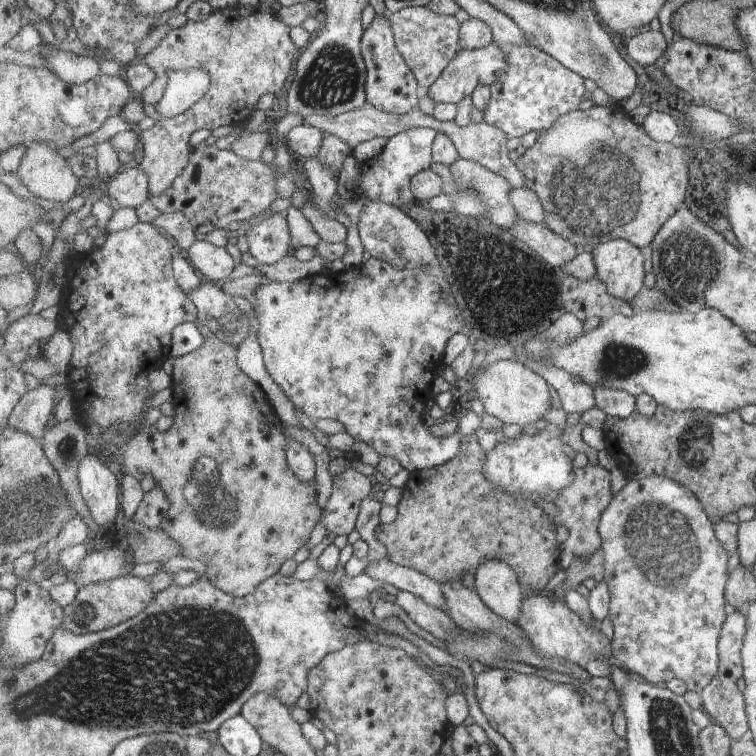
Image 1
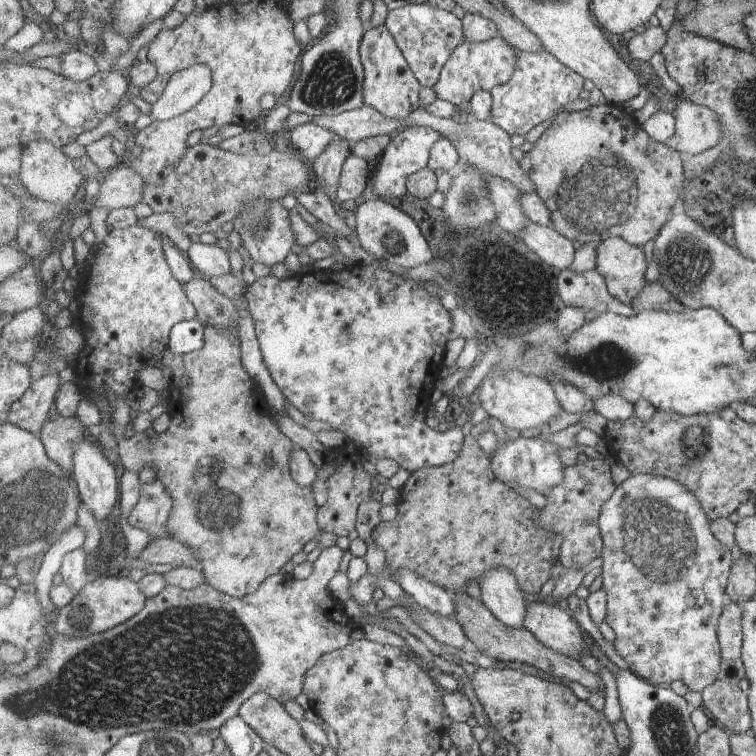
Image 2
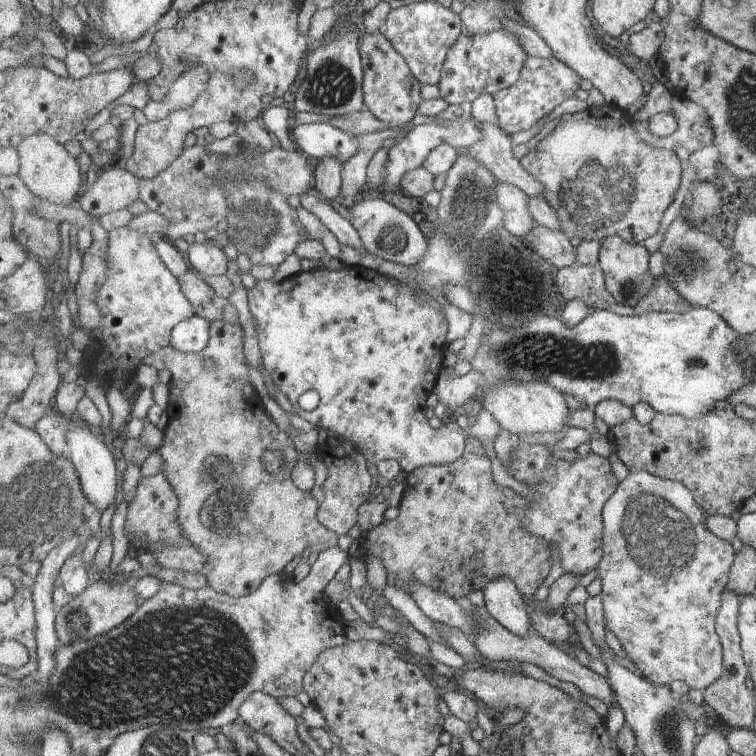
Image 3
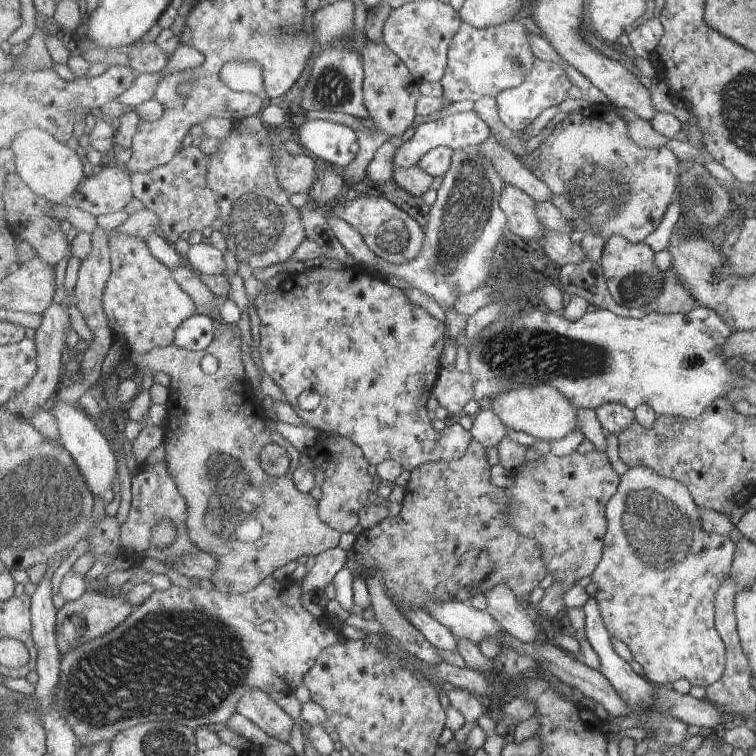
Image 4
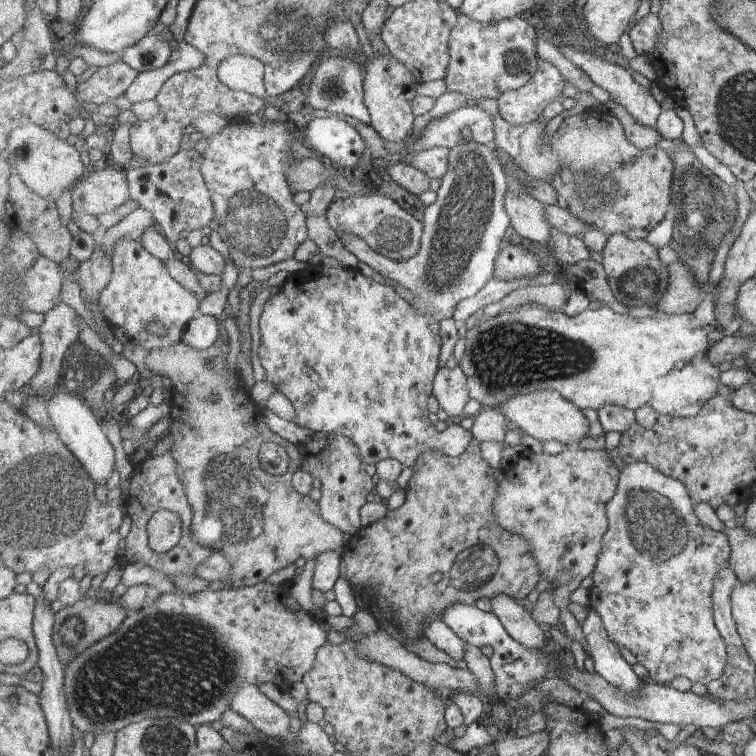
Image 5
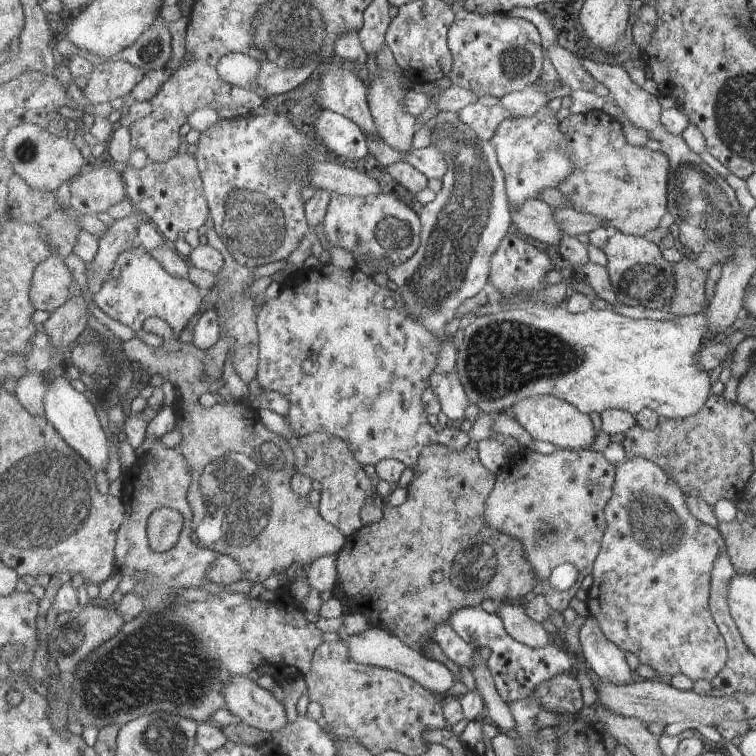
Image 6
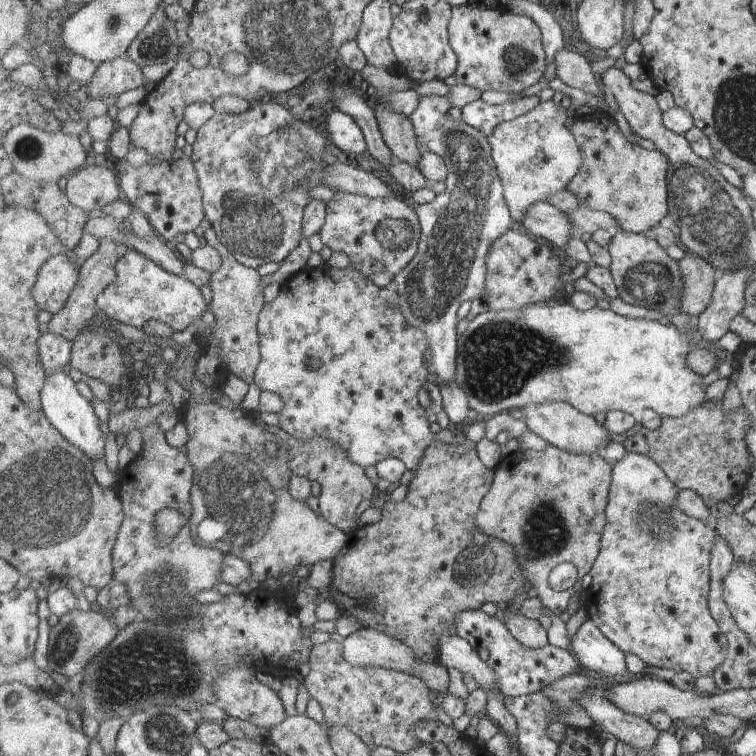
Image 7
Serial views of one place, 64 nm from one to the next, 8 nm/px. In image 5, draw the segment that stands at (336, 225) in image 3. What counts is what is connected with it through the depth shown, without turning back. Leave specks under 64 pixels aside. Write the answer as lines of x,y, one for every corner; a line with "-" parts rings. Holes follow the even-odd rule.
468,134
467,139
458,146
449,148
450,166
447,175
442,179
442,185
438,192
438,200
425,209
423,224
424,236
420,252
410,260
394,261
383,254
373,251
367,242
354,235
344,235
340,239
349,252
357,260
365,263
391,284
403,286
414,295
411,303
419,308
419,311
429,318
439,322
452,318
455,308
463,304
463,300
475,296
477,292
483,292
487,288
487,282
494,279
494,267
496,260
504,245
507,228
511,226
510,214
506,210
507,172
503,169
495,148
492,145
479,144

